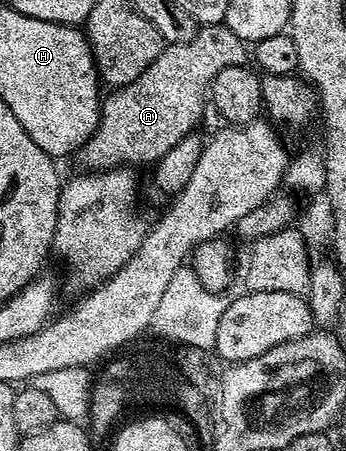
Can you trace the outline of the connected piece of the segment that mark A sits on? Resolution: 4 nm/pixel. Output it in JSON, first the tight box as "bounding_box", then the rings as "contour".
{"bounding_box":[79,23,250,170],"contour":[[[224,23],[203,25],[200,31],[194,34],[194,38],[190,38],[190,42],[165,43],[158,58],[154,58],[154,62],[150,62],[150,66],[146,66],[146,70],[142,70],[142,74],[134,78],[134,82],[111,89],[103,97],[100,105],[100,124],[96,133],[80,147],[79,167],[84,170],[107,170],[121,166],[137,166],[136,164],[155,165],[169,150],[178,146],[182,138],[197,131],[196,123],[204,112],[204,104],[206,108],[206,101],[209,99],[208,88],[214,82],[214,74],[218,74],[218,70],[226,70],[226,66],[248,64],[249,60],[250,52],[244,41]]]}

